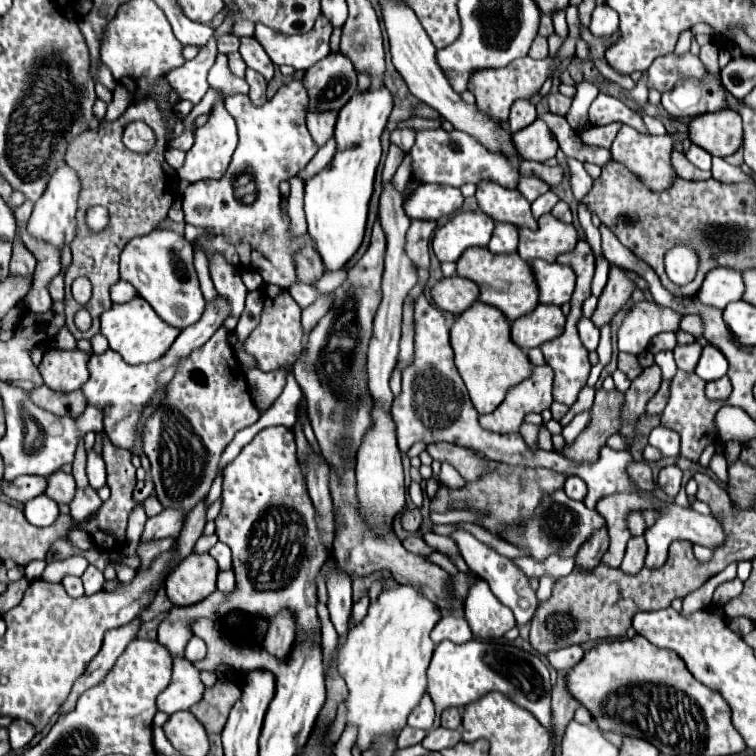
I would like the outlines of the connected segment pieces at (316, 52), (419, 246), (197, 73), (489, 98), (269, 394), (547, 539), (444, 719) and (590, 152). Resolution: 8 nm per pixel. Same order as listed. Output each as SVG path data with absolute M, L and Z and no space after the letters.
M319 16L313 30L301 36L287 36L263 24L255 26L255 38L265 48L273 64L287 64L295 70L307 70L329 54L331 32L331 24L325 16Z
M413 220L411 222L411 228L407 232L405 252L415 262L417 268L429 270L429 266L431 266L431 262L429 262L429 242L431 242L433 230L435 230L435 222L431 222L431 220Z
M225 18L225 22L215 30L215 38L211 38L211 42L207 42L207 46L191 62L185 62L183 66L173 68L173 72L165 74L165 82L171 84L171 88L175 88L179 94L183 94L183 100L191 100L193 104L197 104L209 90L207 72L211 70L217 56L215 40L217 36L223 36L229 30L231 20Z
M551 34L549 36L549 56L545 60L533 60L533 58L519 58L519 60L513 60L511 64L503 66L503 68L485 68L485 70L479 70L479 72L473 72L471 74L471 80L467 84L467 88L475 94L477 98L477 106L483 110L483 112L489 112L491 116L495 116L497 120L507 120L509 116L509 108L515 100L519 98L531 98L535 92L539 92L539 88L543 86L543 82L551 76L551 78L559 78L563 84L569 84L569 72L557 72L561 62L557 60L559 56L559 50L563 46L563 38L557 36L557 34Z
M279 368L273 372L261 372L261 370L247 372L249 386L257 394L255 404L261 408L261 412L265 412L279 398L279 394L287 384L287 376L289 376L287 368Z
M559 490L541 502L535 516L527 522L523 536L515 536L511 532L505 532L505 536L511 544L515 544L519 548L531 548L531 556L537 560L543 560L555 552L565 554L565 556L573 556L579 550L579 546L591 536L591 532L603 526L603 522L605 520L599 512L585 508L583 502L571 500L571 498L567 498L567 494L563 490Z
M447 708L441 714L441 726L443 728L459 728L461 726L461 712L459 708Z
M545 112L539 118L543 118L545 124L549 124L549 130L555 134L559 148L565 152L565 156L575 158L579 162L591 162L597 166L603 166L607 160L611 160L611 152L595 146L587 146L581 142L581 138L571 130L567 120L563 116L557 116L553 112Z

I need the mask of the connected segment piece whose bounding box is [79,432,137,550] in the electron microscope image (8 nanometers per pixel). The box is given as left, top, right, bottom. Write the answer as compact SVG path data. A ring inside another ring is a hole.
M101 432L103 438L103 460L107 464L107 484L111 484L111 498L107 502L103 502L103 506L91 514L83 524L83 526L95 540L95 544L101 550L121 550L125 544L125 528L127 528L127 518L129 512L137 506L137 502L133 500L133 488L135 488L135 466L131 464L131 452L129 450L121 450L117 446L111 444L111 440L105 436L105 432Z

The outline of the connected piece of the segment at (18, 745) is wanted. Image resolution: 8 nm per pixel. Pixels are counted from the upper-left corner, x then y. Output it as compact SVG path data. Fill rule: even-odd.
M13 720L9 724L9 744L11 744L11 750L15 750L15 752L23 750L33 740L33 736L35 736L35 730L25 720Z

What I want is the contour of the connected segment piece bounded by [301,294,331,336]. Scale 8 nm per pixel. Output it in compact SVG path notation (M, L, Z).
M325 294L325 296L321 296L319 300L315 300L309 308L303 310L301 324L303 324L303 334L305 334L305 336L315 328L317 320L327 312L327 308L329 308L329 306L327 306L327 304L329 304L329 298L331 298L331 294Z

